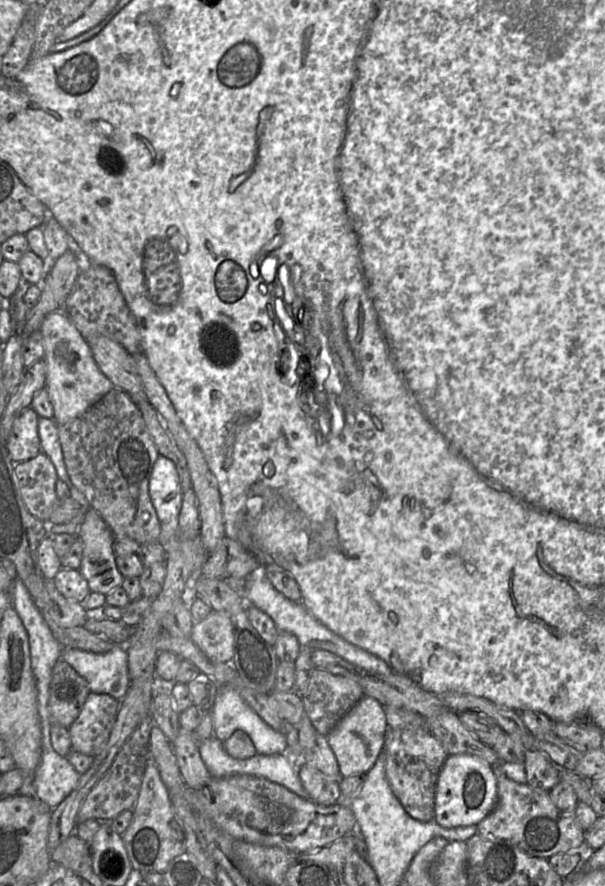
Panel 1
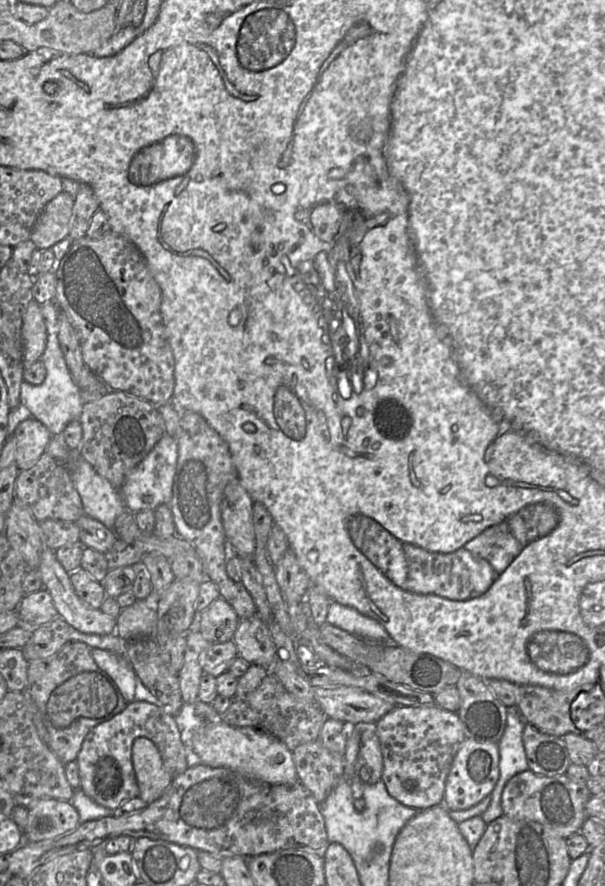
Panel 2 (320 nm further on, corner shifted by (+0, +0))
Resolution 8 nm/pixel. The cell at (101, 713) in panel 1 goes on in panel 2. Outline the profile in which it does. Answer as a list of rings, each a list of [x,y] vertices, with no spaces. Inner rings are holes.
[[[132,701],[127,704],[122,712],[96,725],[86,735],[77,756],[81,790],[96,803],[112,811],[125,801],[137,798],[139,796],[139,787],[132,763],[132,747],[134,741],[141,737],[150,739],[156,745],[161,754],[165,769],[172,776],[183,773],[191,766],[191,750],[182,741],[176,717],[167,714],[156,704],[144,701]]]

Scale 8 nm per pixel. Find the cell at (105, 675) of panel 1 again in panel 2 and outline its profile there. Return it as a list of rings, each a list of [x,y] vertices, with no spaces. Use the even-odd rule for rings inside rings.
[[[92,648],[91,655],[98,667],[115,681],[126,702],[135,701],[136,673],[127,658],[100,648]]]

